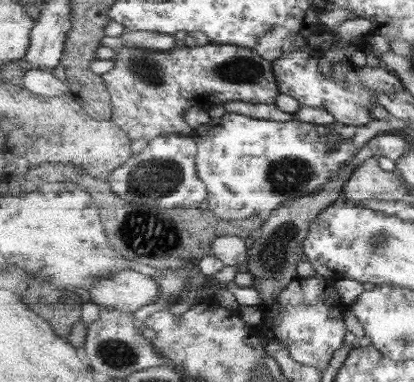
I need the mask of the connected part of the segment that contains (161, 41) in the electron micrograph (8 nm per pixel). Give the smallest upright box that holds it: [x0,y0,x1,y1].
[103,30,177,52]

